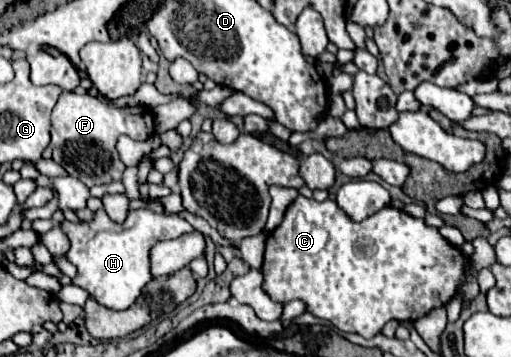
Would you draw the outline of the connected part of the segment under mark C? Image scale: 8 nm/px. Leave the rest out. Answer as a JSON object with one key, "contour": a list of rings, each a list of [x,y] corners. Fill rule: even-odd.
{"contour":[[[298,195],[288,207],[282,225],[266,239],[260,273],[264,277],[262,289],[272,301],[286,305],[294,299],[300,299],[306,305],[306,311],[314,317],[330,321],[340,331],[358,333],[366,339],[372,339],[392,319],[418,321],[432,309],[446,305],[466,283],[468,263],[470,257],[448,243],[438,229],[426,225],[424,219],[408,215],[406,211],[386,207],[364,221],[354,223],[342,213],[342,209],[338,209],[336,201],[326,199],[324,203],[318,203]]]}

